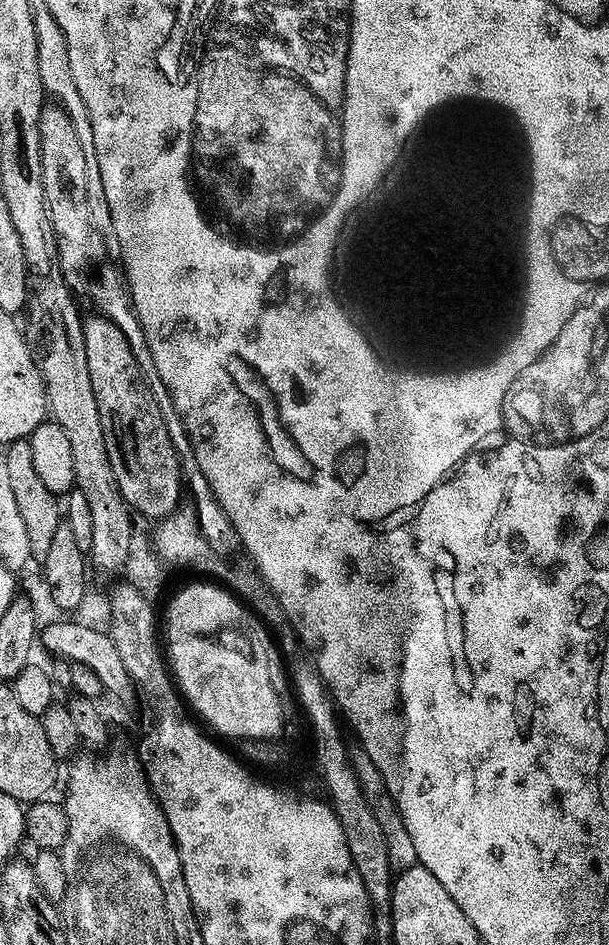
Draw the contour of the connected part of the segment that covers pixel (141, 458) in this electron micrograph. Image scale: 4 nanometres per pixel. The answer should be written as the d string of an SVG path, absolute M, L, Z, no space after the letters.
M99 314L85 315L82 320L82 338L86 342L86 366L90 370L90 382L94 385L94 398L98 398L98 414L102 418L102 430L106 434L106 454L110 454L110 466L114 466L114 478L120 487L122 498L129 509L142 512L146 516L163 518L174 512L180 496L180 460L164 421L164 412L158 401L152 397L148 384L144 381L142 365L134 358L126 334L110 322L110 318Z

